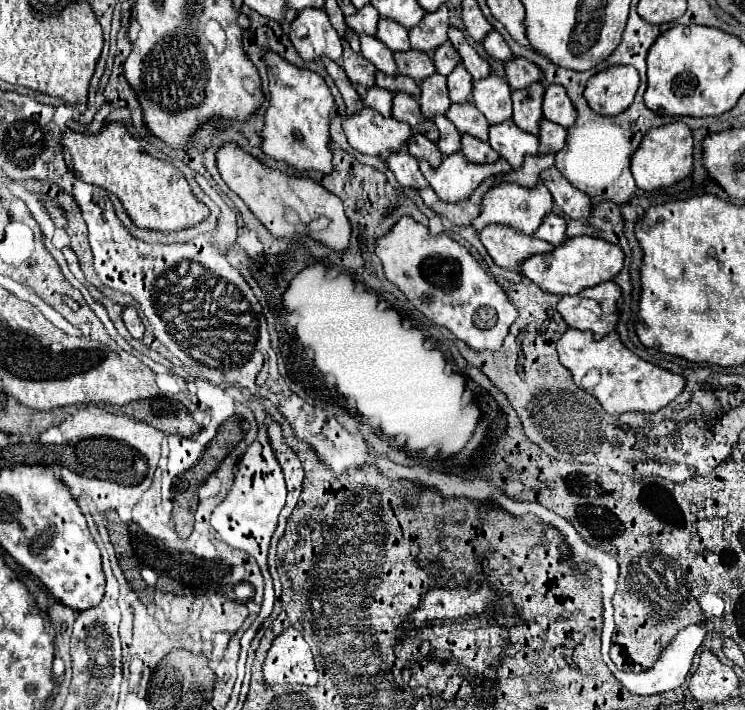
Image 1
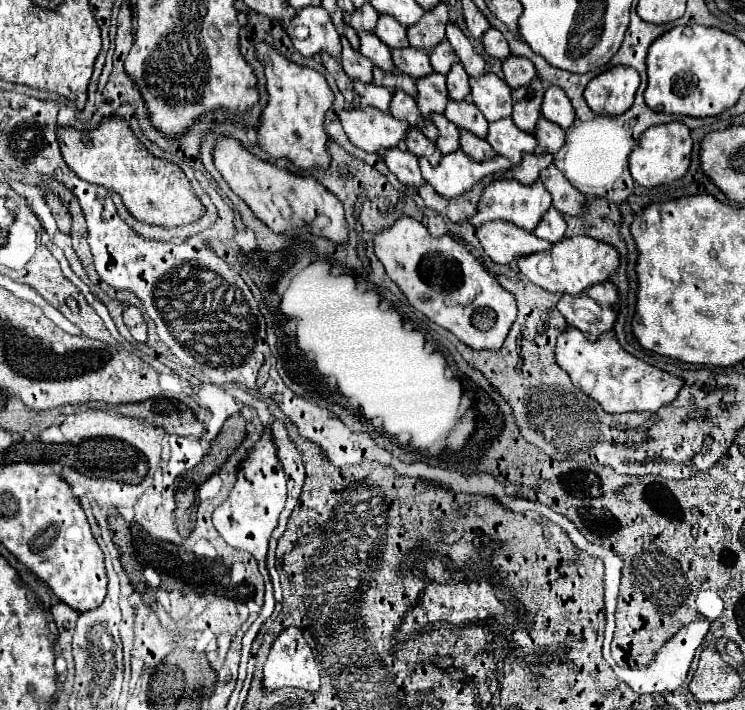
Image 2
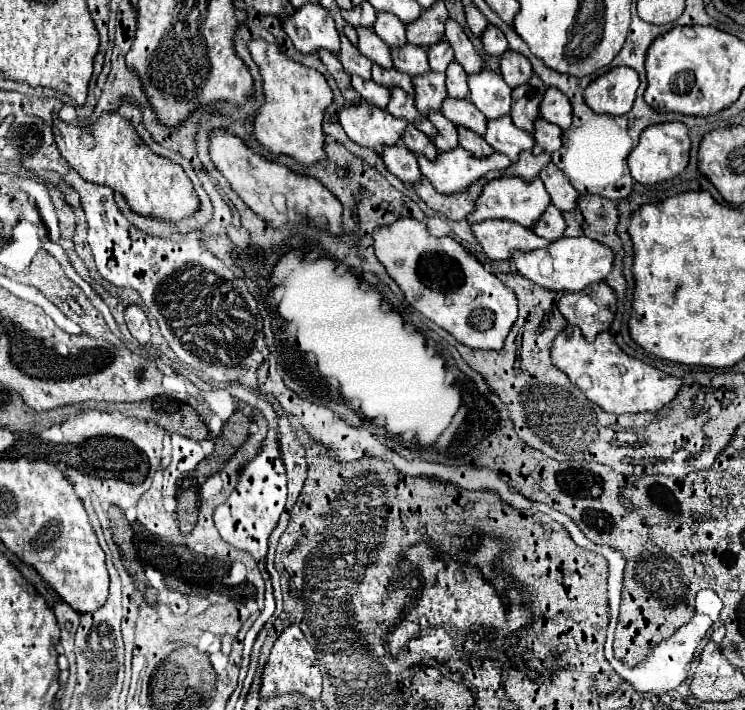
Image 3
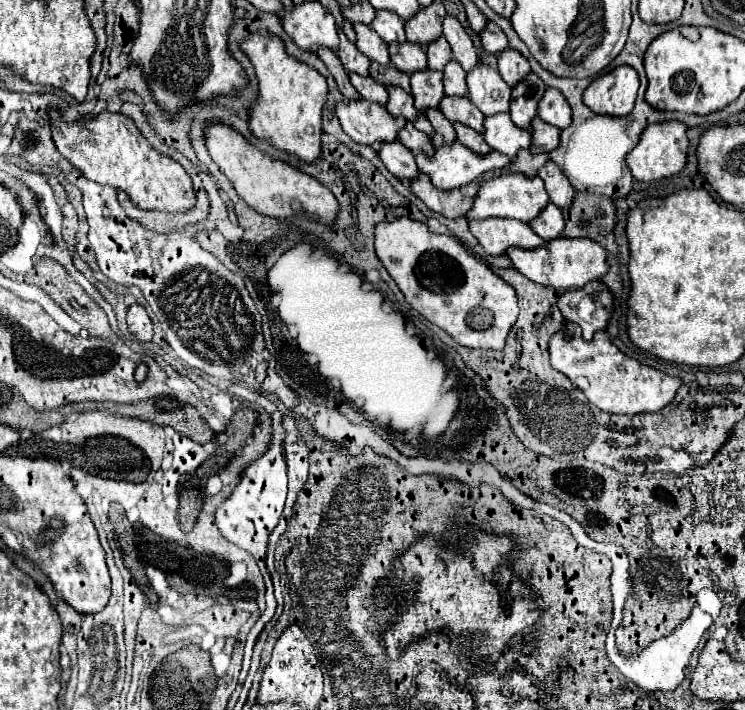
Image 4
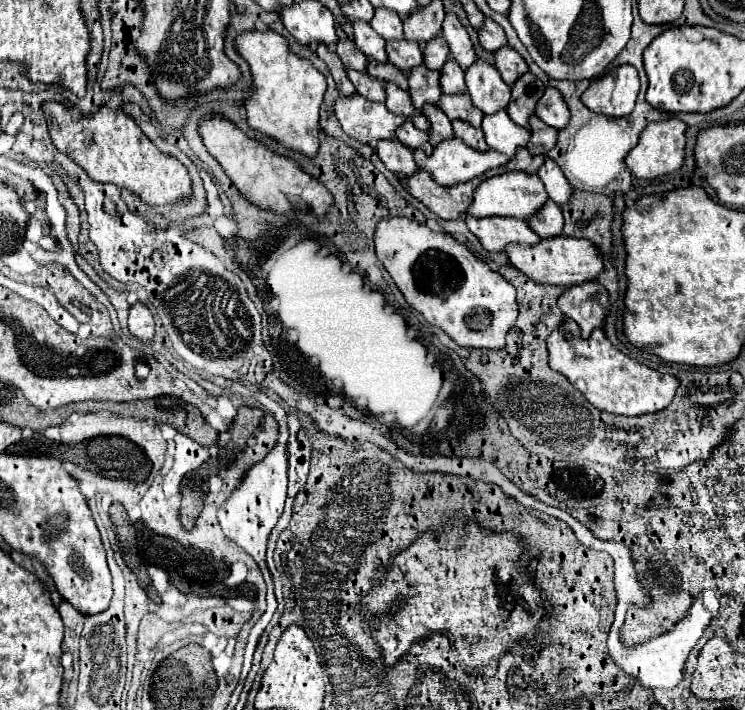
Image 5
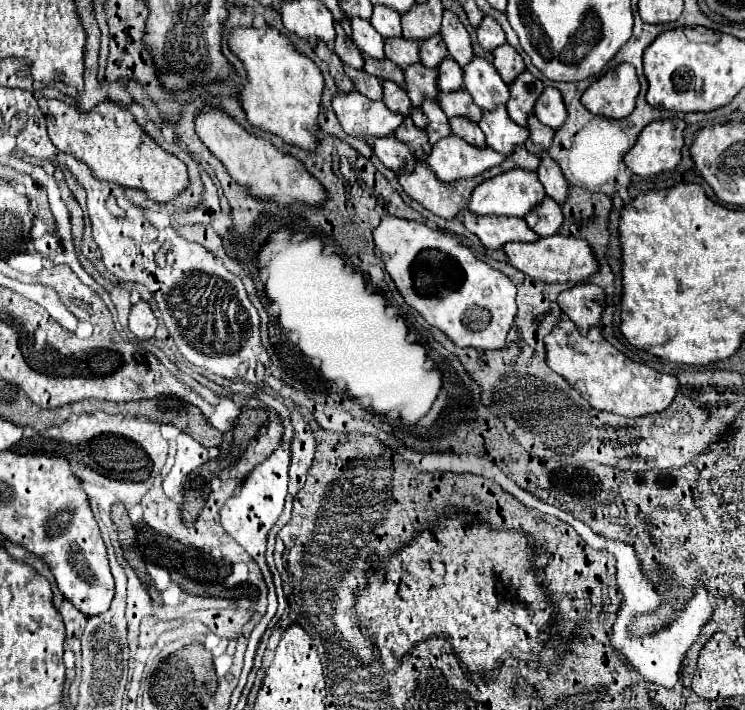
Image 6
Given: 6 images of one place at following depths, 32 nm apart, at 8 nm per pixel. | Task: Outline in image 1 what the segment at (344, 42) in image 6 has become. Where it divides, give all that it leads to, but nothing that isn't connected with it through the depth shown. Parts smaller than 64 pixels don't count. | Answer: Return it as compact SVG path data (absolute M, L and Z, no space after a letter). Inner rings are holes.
M342 38L342 46L344 46L344 54L342 54L342 68L348 74L348 78L352 80L352 84L362 84L366 88L374 86L374 64L368 62L362 54L356 54L350 44L346 42L346 38Z

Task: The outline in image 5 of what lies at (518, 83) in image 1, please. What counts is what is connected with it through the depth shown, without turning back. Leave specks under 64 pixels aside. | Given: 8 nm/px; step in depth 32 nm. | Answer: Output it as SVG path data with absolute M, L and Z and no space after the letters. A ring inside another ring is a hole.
M508 44L498 48L494 52L494 58L496 58L496 68L498 68L500 76L508 86L512 86L520 78L520 74L528 72L528 64L524 62L524 58Z

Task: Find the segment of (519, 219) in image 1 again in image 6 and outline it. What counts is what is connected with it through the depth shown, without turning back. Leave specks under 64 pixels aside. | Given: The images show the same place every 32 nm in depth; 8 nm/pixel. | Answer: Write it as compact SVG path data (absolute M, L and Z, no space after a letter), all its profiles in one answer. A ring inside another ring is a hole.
M514 168L508 170L504 174L498 174L490 180L484 180L482 184L478 184L478 188L472 192L468 208L480 216L484 214L496 214L496 216L526 216L528 210L532 210L536 204L540 204L540 200L544 200L546 192L544 186L540 184L536 172L530 170L522 170L522 168Z

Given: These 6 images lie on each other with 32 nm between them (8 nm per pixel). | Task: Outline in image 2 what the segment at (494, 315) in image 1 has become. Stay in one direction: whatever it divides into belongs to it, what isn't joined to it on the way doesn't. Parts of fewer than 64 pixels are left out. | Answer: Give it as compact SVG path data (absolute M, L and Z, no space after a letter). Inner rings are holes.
M400 218L390 228L374 236L374 252L384 264L386 274L398 284L406 300L420 310L434 324L450 330L462 344L474 350L500 350L504 338L510 332L512 322L516 320L516 300L514 296L500 286L500 282L484 270L484 266L452 236L430 236L428 228L414 218Z

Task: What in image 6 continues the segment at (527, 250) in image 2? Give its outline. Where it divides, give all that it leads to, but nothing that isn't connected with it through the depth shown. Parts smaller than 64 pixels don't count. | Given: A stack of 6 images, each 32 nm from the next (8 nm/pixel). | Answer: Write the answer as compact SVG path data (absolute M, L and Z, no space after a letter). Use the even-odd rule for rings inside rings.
M462 210L464 226L476 234L486 248L502 248L506 242L534 242L538 236L528 228L524 218L516 216L476 216Z

